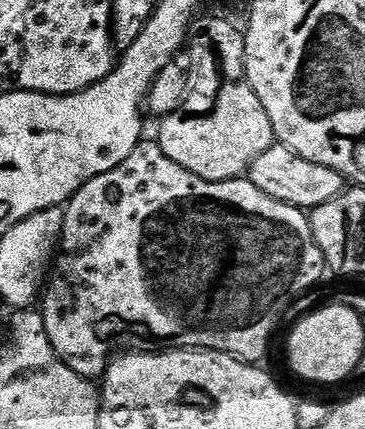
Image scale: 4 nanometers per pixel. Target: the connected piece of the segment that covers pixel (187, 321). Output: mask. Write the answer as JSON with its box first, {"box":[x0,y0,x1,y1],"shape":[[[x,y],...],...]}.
{"box":[41,141,325,381],"shape":[[[140,141],[133,153],[129,153],[129,157],[125,157],[125,161],[117,165],[117,169],[109,169],[109,173],[101,173],[88,179],[80,191],[67,200],[63,212],[63,237],[59,241],[57,254],[41,295],[45,333],[59,360],[69,365],[73,373],[88,381],[98,380],[102,376],[116,350],[114,347],[123,342],[131,343],[127,345],[162,344],[167,349],[202,347],[209,351],[223,351],[226,355],[234,355],[245,363],[258,364],[263,361],[259,359],[266,357],[267,342],[270,341],[279,318],[294,301],[295,295],[305,294],[322,277],[323,271],[325,272],[323,254],[313,237],[308,212],[302,207],[294,207],[261,193],[261,189],[257,189],[257,185],[253,185],[247,177],[220,183],[205,181],[189,173],[189,169],[181,169],[177,161],[169,161],[169,157],[165,157],[165,153],[159,148],[158,142],[147,142]]]}

